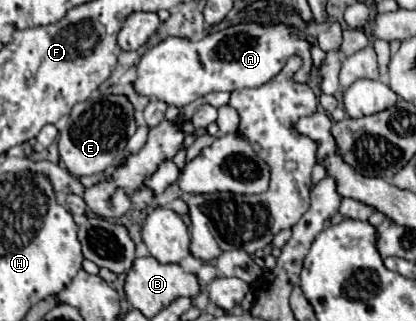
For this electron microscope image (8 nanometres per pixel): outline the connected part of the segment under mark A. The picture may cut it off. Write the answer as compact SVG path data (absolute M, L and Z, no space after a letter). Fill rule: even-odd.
M237 24L221 32L213 32L199 42L185 38L167 38L143 52L137 62L137 78L133 88L141 96L155 96L173 106L187 106L189 102L209 92L233 92L239 88L255 88L271 82L287 64L291 56L299 56L303 66L295 74L295 82L307 82L311 74L311 44L297 38L295 30L283 24Z

